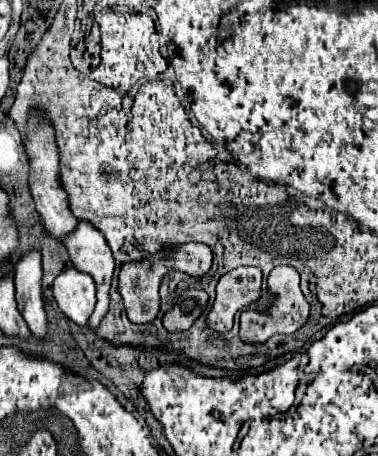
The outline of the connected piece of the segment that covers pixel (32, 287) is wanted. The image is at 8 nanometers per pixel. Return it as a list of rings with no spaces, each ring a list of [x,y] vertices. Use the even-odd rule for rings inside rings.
[[[28,251],[20,257],[14,269],[16,301],[30,331],[36,337],[46,335],[46,313],[42,305],[42,255],[40,251]]]

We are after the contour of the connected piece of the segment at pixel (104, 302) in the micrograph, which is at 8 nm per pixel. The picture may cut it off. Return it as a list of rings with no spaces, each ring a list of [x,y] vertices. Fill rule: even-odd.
[[[80,219],[76,229],[64,237],[64,247],[68,249],[68,255],[74,263],[74,267],[78,271],[88,273],[98,287],[98,303],[88,321],[88,327],[96,329],[110,305],[108,289],[110,289],[112,271],[114,271],[112,251],[108,247],[104,235],[100,233],[100,229],[92,227],[92,223],[88,223],[84,219]]]

